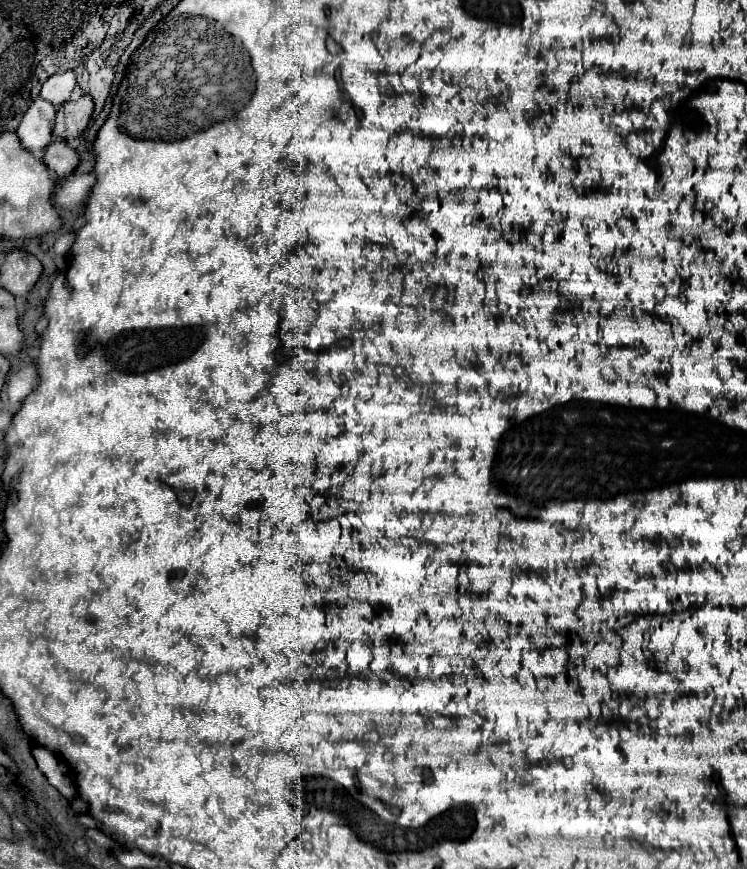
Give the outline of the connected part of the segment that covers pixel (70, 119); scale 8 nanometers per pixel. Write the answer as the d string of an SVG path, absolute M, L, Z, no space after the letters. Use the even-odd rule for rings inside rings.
M84 93L80 99L70 99L68 103L62 103L62 107L58 107L56 123L52 129L54 135L60 139L78 137L88 125L92 107L94 107L94 103L88 93Z

